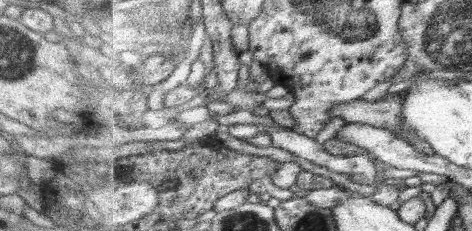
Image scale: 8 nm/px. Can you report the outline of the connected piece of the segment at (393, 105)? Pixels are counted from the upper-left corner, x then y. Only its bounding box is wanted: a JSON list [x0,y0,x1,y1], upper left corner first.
[330,92,436,155]

